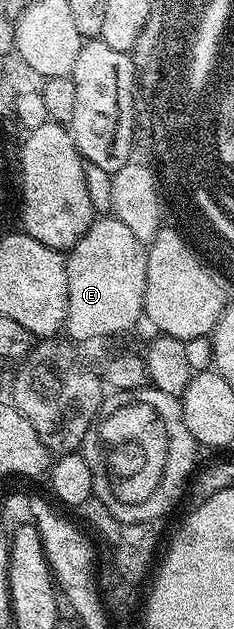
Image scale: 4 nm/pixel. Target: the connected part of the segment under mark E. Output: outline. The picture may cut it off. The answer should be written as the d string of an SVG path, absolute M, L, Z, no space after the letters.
M112 214L95 219L94 223L69 249L66 256L66 273L68 274L68 310L66 311L66 322L64 332L71 341L78 340L102 340L105 336L118 336L126 332L139 319L144 316L142 303L144 302L144 286L146 285L146 253L147 245L141 244Z

